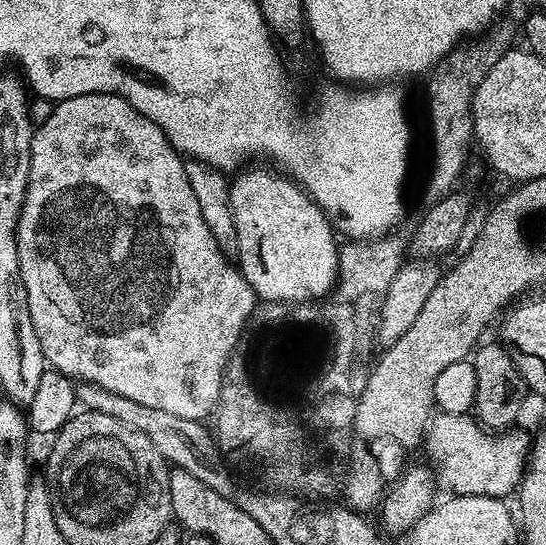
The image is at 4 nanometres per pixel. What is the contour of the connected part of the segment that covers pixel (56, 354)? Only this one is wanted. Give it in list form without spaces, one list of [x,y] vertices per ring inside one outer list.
[[[88,93],[80,97],[59,99],[51,107],[54,108],[51,109],[50,116],[42,124],[39,122],[34,127],[34,136],[31,141],[31,169],[28,170],[27,192],[24,193],[23,211],[20,213],[20,219],[18,220],[20,277],[24,281],[26,308],[32,317],[32,329],[38,338],[42,355],[46,358],[46,362],[51,368],[63,371],[65,375],[69,375],[75,381],[82,380],[87,383],[95,383],[120,397],[128,397],[128,401],[136,401],[136,405],[148,405],[152,409],[164,409],[164,413],[172,413],[172,417],[201,421],[205,415],[207,418],[218,405],[218,394],[222,388],[222,374],[226,371],[226,362],[230,360],[230,354],[240,337],[240,333],[246,328],[248,317],[256,309],[255,293],[248,285],[248,281],[242,275],[241,270],[233,262],[230,264],[222,256],[225,255],[223,248],[218,246],[216,237],[212,237],[212,229],[208,229],[208,225],[204,225],[204,213],[200,213],[200,201],[196,201],[196,193],[192,193],[192,185],[188,181],[188,173],[186,172],[183,156],[174,150],[174,147],[168,141],[168,137],[164,137],[160,125],[148,121],[148,117],[141,115],[124,97],[109,95],[108,93]]]

